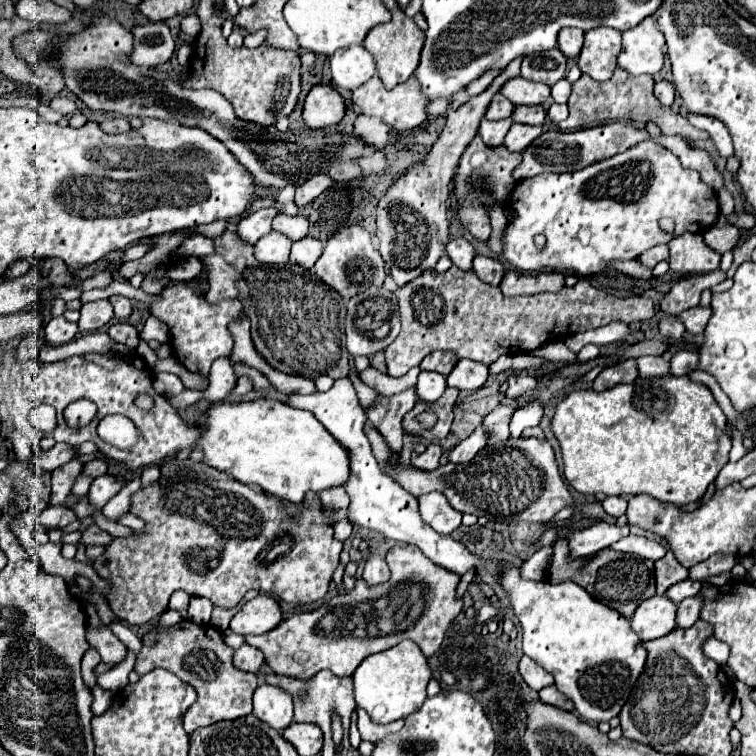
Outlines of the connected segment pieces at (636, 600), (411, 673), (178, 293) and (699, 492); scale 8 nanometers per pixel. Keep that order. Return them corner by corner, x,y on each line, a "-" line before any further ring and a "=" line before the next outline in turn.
562,536
554,542
554,554
552,554
546,578
550,584
560,584
566,580
576,582
594,600
618,610
624,618
630,618
634,614
634,610
640,606
640,602
644,602
646,598
652,598
656,594
652,560
640,558
636,554
616,552
612,548
604,548
604,550
596,552
592,558
570,558
566,536
=
404,640
394,648
368,656
354,672
354,700
356,706
366,710
376,724
388,724
416,712
426,700
426,686
432,676
428,660
422,656
418,644
=
176,282
166,286
160,292
162,300
150,304
150,314
164,320
168,326
172,326
172,344
176,350
176,358
186,370
198,372
208,376
212,362
218,356
230,356
232,352
232,338
228,332
228,322
236,316
242,316
242,306
238,300
224,300
220,304
210,306
204,300
204,294
198,292
192,284
=
668,376
668,378
654,378
654,380
634,380
632,384
618,384
610,390
596,392
596,390
574,390
570,392
558,406
552,416
552,432
560,442
562,456
564,456
564,476
568,484
582,492
582,494
606,494
606,496
618,496
618,494
650,494
652,498
658,498
662,502
672,502
672,504
690,504
696,502
704,496
708,486
716,480
718,472
728,464
728,452
730,452
730,436
726,432
726,416
722,408
718,406
714,394
704,386
692,382
688,376

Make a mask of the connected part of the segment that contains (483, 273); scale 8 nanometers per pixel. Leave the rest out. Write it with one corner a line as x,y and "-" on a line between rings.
476,256
474,258
474,272
482,282
486,282
490,286
500,286
500,282
506,274
502,262
498,262
494,258
486,258
486,256

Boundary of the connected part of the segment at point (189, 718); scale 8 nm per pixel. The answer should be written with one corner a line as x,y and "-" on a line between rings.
182,620
168,632
160,634
156,646
142,646
134,670
142,676
154,668
166,668
198,692
198,700
184,714
184,728
188,734
192,734
200,726
208,726
218,720
236,720
252,712
252,694
258,686
258,676
234,668
232,656
234,650
222,640
220,630
210,624

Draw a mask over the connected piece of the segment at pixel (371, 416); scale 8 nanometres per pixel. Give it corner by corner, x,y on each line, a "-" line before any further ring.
408,388
390,398
380,396
378,406
368,410
368,420
380,430
392,452
402,450
402,418
406,412
412,410
414,404
416,404
416,390

